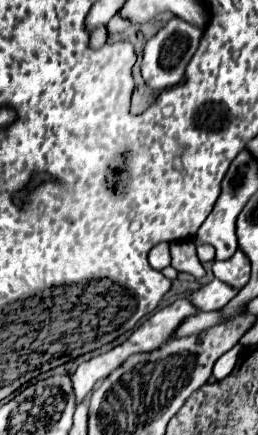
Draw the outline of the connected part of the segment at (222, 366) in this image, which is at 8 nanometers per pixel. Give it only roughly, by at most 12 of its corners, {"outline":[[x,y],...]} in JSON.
{"outline":[[238,343],[215,362],[213,376],[231,374],[242,348]]}

